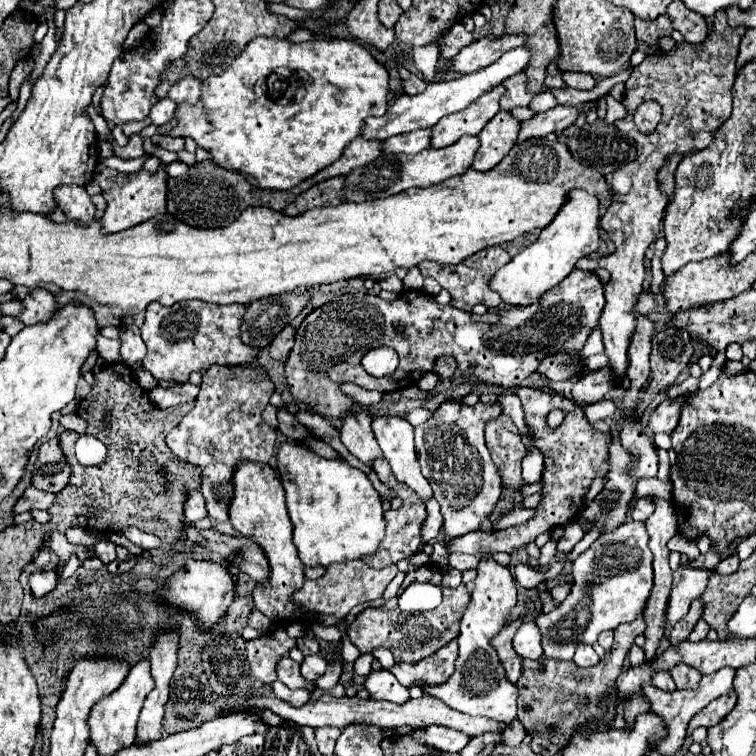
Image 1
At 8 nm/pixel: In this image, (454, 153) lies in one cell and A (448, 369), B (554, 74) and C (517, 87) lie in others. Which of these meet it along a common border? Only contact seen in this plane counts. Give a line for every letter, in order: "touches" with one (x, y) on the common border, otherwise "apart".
A: apart
B: apart
C: apart

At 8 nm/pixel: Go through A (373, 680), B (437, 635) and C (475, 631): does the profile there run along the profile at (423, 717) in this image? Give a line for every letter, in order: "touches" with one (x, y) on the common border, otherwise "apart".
A: touches (389, 701)
B: apart
C: touches (463, 712)

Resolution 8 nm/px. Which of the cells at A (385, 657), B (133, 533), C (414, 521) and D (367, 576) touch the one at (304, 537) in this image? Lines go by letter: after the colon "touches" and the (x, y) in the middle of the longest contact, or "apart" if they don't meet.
A: apart
B: apart
C: touches (379, 544)
D: touches (343, 562)

